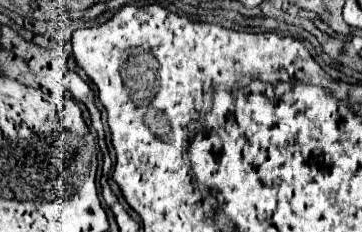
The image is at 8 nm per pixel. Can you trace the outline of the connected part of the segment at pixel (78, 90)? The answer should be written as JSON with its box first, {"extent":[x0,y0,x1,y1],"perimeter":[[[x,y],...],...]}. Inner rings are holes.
{"extent":[65,71,103,127],"perimeter":[[[67,71],[67,75],[65,75],[65,87],[73,93],[73,97],[77,101],[81,101],[87,107],[87,111],[91,115],[91,125],[93,127],[103,127],[101,113],[99,113],[99,109],[95,107],[95,101],[93,101],[93,89],[77,73],[73,73],[73,71]]]}

